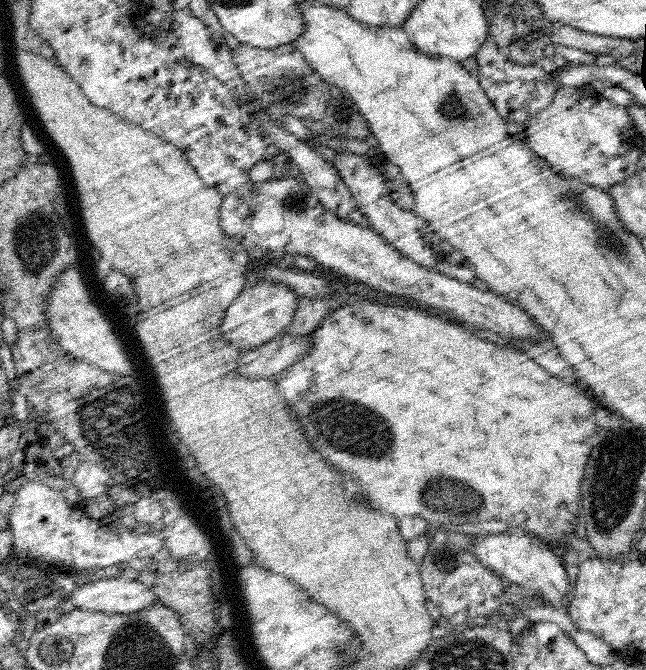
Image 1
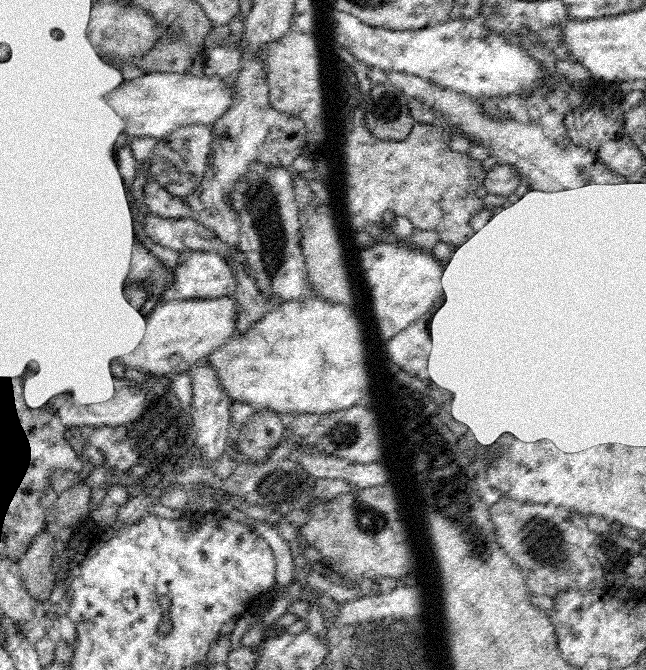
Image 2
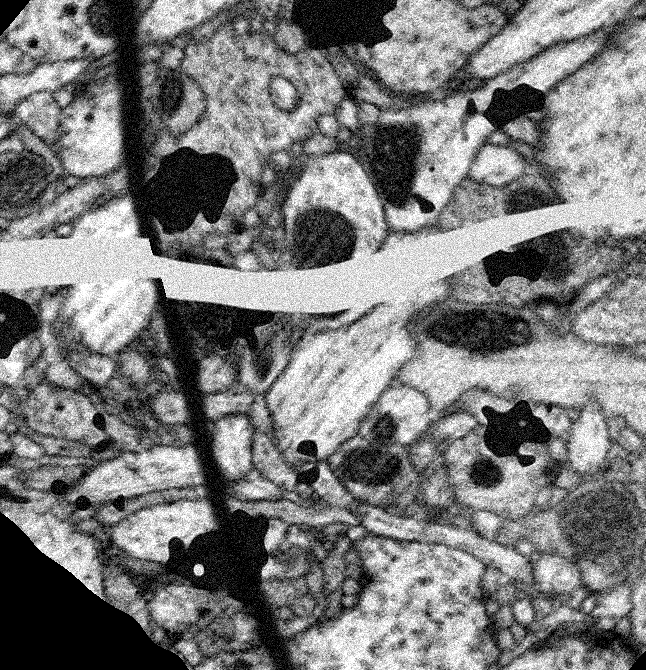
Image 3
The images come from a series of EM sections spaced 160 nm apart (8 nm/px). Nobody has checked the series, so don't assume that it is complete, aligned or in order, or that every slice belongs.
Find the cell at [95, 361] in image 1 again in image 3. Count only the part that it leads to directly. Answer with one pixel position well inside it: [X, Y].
[327, 388]

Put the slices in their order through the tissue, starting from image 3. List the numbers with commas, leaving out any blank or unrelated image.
3, 2, 1

